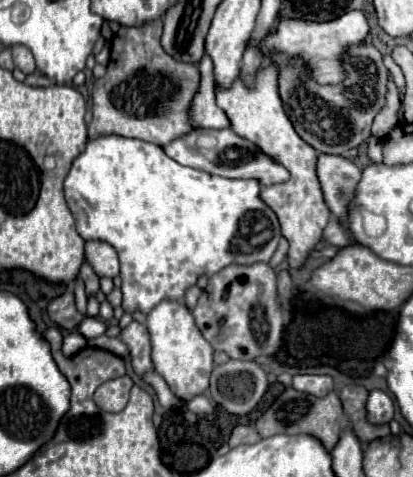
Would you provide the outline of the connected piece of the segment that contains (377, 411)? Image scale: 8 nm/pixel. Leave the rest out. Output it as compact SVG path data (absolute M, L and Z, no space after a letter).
M373 390L367 398L367 412L369 412L369 422L371 424L389 424L393 420L393 400L381 392L381 390Z

